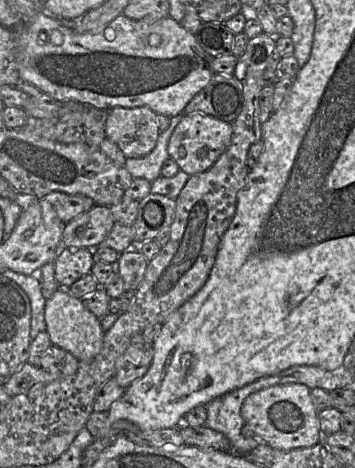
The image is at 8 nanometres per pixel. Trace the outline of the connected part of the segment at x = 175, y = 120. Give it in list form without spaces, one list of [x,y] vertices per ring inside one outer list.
[[[183,111],[177,116],[170,117],[170,125],[160,132],[155,148],[148,155],[142,158],[126,159],[124,167],[133,178],[144,178],[153,182],[161,176],[162,166],[170,158],[167,150],[169,139],[184,115]]]

